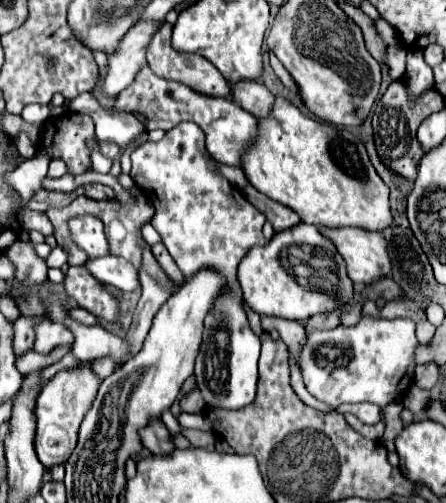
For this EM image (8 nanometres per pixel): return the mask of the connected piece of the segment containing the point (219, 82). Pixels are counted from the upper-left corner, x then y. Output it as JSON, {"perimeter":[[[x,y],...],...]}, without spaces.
{"perimeter":[[[162,21],[146,49],[148,65],[156,75],[160,75],[164,79],[180,81],[198,93],[206,93],[206,95],[214,95],[214,97],[230,97],[230,83],[224,81],[224,77],[220,77],[220,73],[216,73],[216,69],[212,69],[212,65],[208,65],[208,61],[204,61],[204,57],[196,57],[196,53],[176,53],[176,49],[172,49],[170,39],[172,39],[172,25],[168,21]]]}

